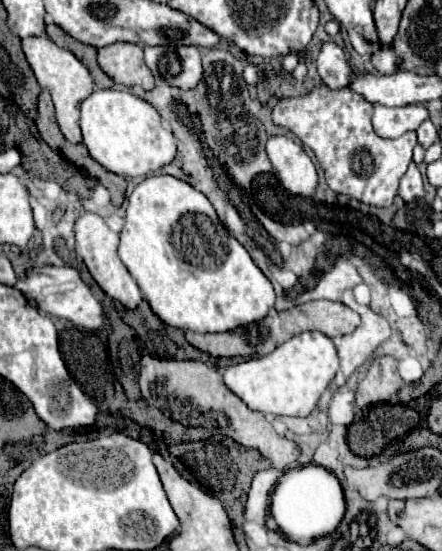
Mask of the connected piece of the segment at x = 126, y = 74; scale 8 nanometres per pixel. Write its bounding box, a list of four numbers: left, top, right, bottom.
[98,43,154,91]

